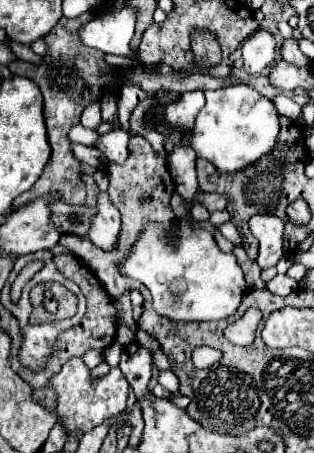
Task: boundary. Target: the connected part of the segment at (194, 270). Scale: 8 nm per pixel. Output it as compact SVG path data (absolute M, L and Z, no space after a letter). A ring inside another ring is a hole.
M190 216L180 218L174 224L174 234L168 238L158 224L148 224L134 252L124 262L122 274L140 280L150 290L156 312L170 320L224 320L238 310L246 294L244 272L236 256L222 252L212 232L190 230ZM164 248L174 252L164 252Z

